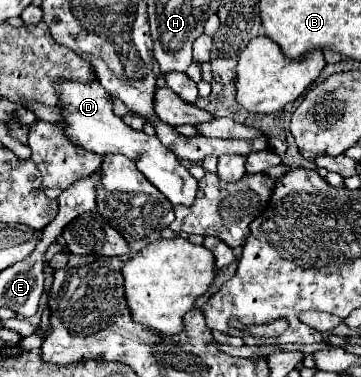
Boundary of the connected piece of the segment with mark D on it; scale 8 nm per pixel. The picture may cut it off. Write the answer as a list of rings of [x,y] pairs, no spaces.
[[[61,81],[57,85],[57,91],[61,93],[61,107],[63,107],[63,123],[65,131],[77,145],[99,153],[99,155],[121,154],[129,159],[137,161],[137,169],[173,203],[173,205],[191,205],[197,191],[197,181],[193,175],[179,163],[177,155],[161,145],[161,141],[155,135],[145,135],[143,131],[129,129],[129,125],[123,123],[117,115],[113,115],[111,99],[105,89],[93,81],[91,85],[73,83],[73,81]]]

